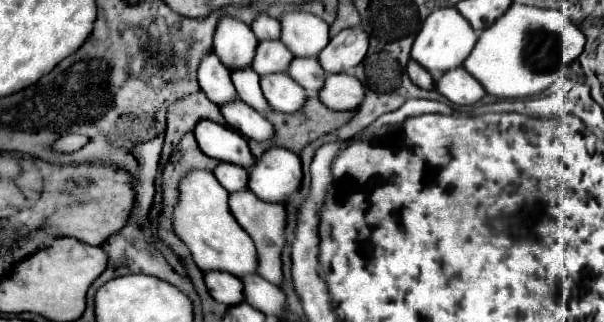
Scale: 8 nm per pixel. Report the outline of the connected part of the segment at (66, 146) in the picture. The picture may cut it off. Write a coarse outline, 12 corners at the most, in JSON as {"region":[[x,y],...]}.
{"region":[[65,135],[53,141],[53,151],[73,153],[87,137]]}

